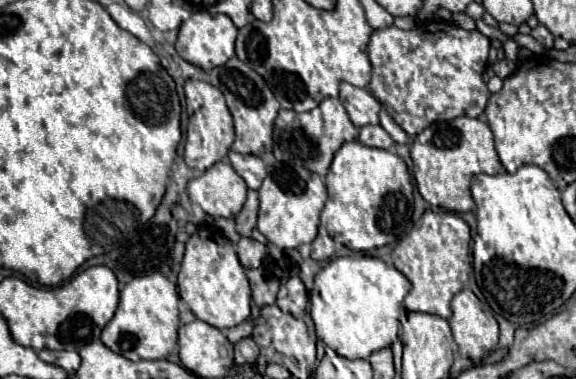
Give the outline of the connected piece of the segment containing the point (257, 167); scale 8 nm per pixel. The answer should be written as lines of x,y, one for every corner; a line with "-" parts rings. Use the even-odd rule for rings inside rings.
236,151
228,153
228,159
236,173
246,181
248,189
260,189
262,179
266,177
266,165
256,155
240,155

